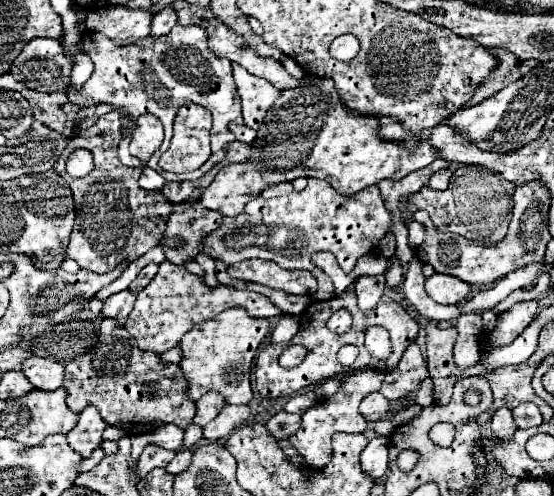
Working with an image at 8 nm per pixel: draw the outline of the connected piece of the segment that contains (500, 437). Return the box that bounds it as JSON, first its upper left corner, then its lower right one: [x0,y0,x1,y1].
[492,408,518,442]

